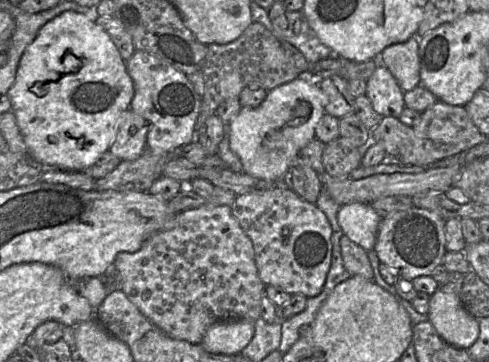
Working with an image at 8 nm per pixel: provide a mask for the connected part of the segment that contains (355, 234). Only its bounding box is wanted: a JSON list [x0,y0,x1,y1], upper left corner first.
[338,202,382,251]

